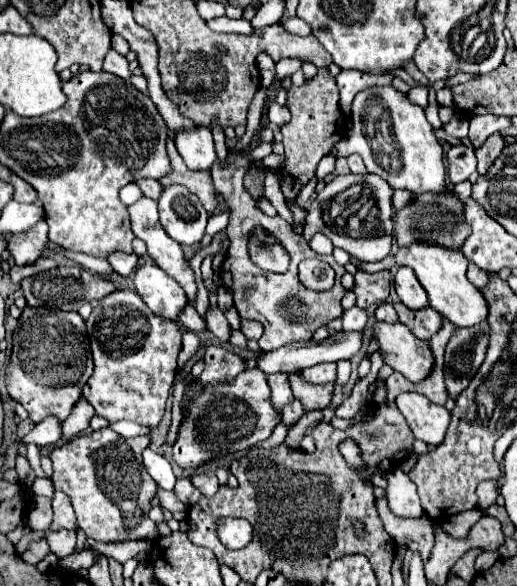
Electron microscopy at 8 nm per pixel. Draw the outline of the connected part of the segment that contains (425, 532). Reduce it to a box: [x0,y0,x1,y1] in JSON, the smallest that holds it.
[376,498,434,562]

